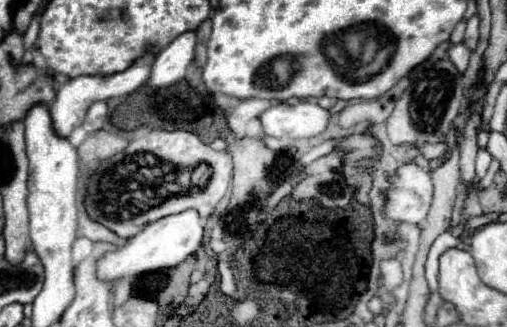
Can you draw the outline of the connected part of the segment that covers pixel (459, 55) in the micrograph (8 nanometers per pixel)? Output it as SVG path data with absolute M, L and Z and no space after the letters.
M458 43L458 45L452 45L452 47L450 47L448 57L450 57L450 61L458 67L458 71L464 73L464 69L466 69L466 65L468 65L468 59L470 59L470 53L472 53L472 51L466 47L466 43Z

